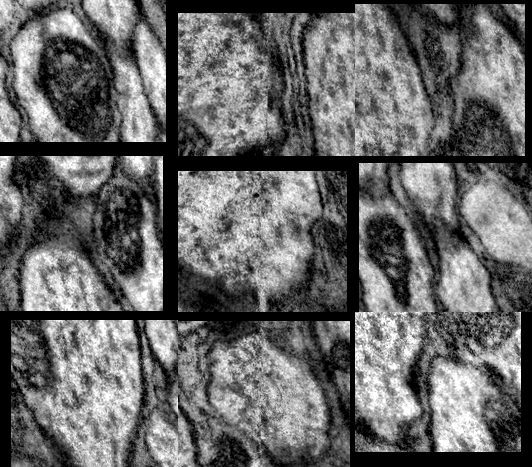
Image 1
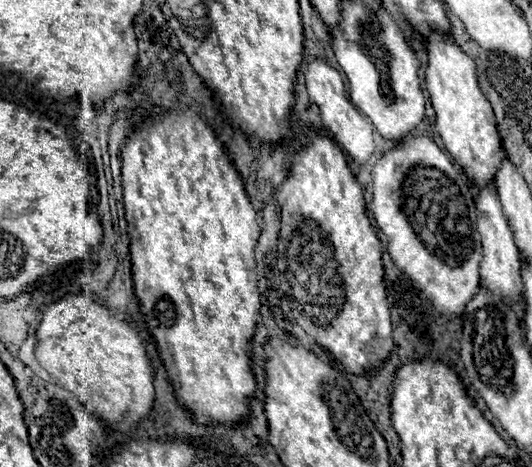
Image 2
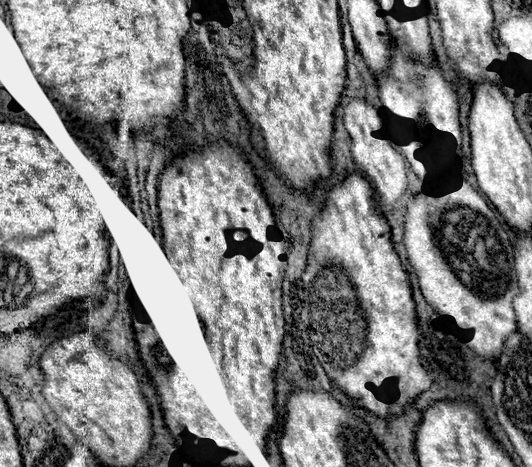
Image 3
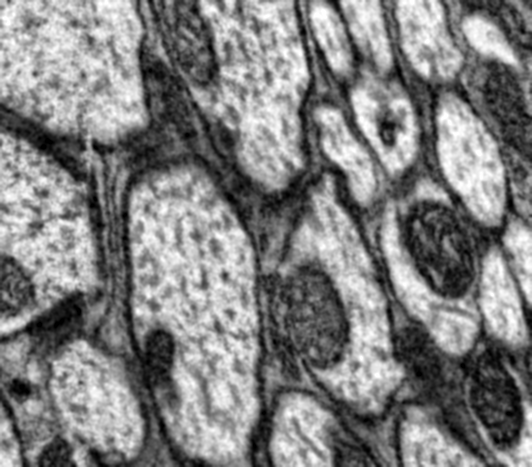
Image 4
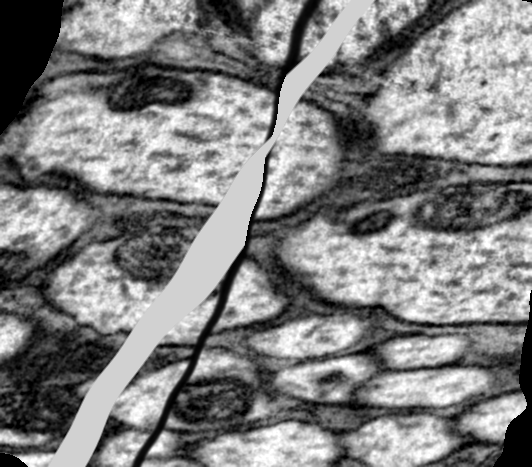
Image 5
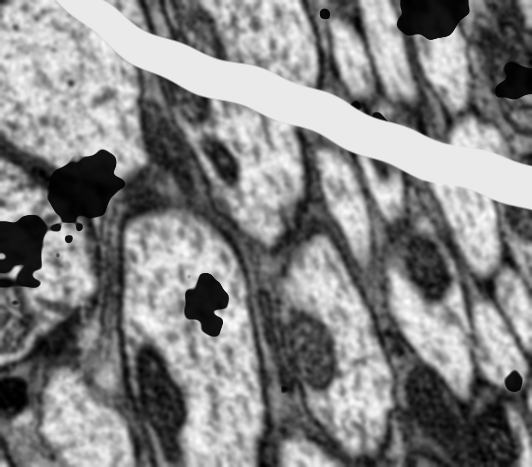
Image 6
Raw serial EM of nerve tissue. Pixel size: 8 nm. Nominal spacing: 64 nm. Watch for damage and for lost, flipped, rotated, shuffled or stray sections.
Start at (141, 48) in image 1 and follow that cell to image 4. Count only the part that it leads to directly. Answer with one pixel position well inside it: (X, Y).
(519, 245)

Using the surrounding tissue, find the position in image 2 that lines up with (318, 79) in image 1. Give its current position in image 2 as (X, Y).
(134, 185)

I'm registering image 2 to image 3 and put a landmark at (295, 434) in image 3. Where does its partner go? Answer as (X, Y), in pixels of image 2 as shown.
(280, 400)

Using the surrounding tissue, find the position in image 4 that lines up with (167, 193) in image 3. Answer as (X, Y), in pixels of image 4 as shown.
(133, 201)

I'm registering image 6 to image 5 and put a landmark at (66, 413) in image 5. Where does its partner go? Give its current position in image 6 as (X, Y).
(484, 395)

